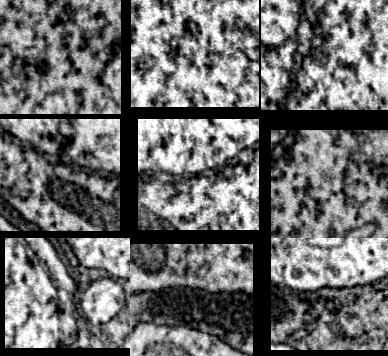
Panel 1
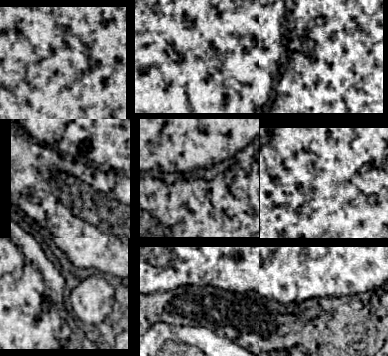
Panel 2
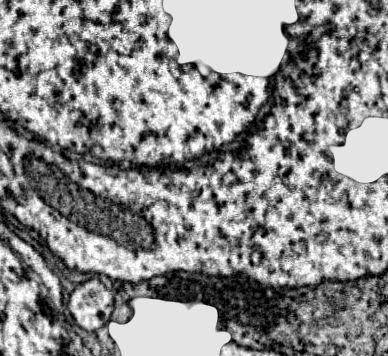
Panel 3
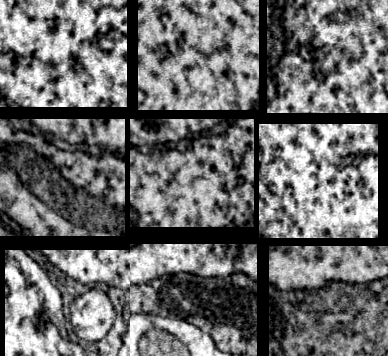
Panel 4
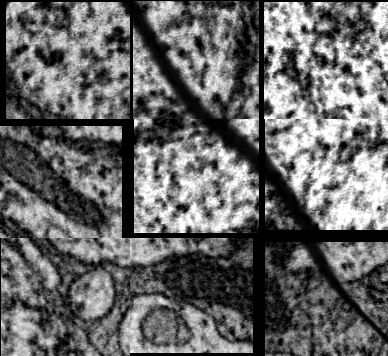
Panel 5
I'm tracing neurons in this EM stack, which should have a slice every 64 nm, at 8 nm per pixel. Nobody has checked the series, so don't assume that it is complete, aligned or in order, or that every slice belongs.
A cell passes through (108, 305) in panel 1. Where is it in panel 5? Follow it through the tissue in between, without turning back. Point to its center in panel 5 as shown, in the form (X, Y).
(92, 296)

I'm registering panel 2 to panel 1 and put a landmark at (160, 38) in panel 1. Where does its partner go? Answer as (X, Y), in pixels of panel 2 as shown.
(163, 44)

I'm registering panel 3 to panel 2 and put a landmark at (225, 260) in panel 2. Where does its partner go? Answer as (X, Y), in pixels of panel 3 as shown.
(215, 251)

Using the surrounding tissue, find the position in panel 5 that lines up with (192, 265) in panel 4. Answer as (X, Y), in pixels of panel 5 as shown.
(196, 251)

